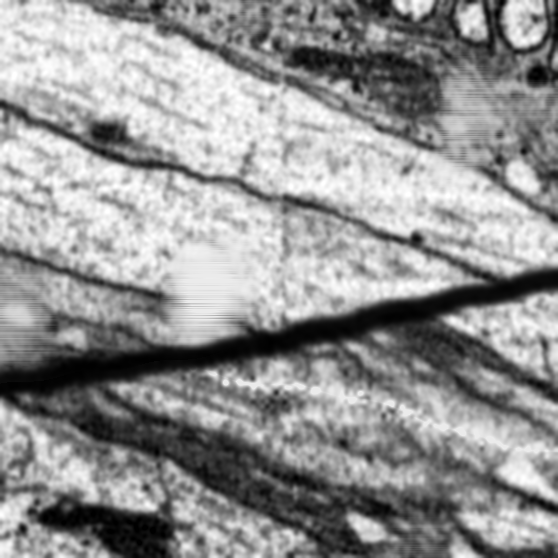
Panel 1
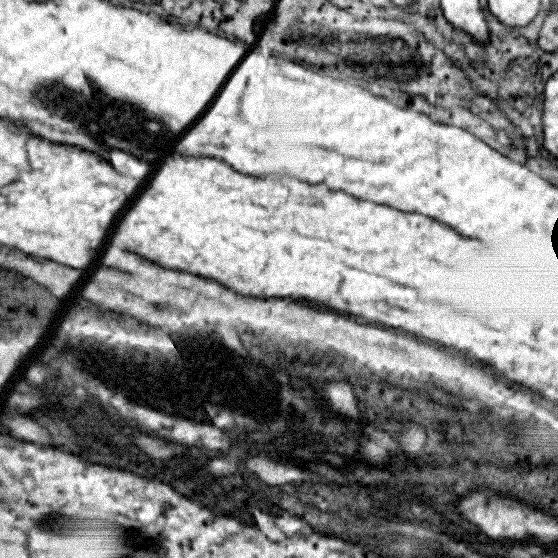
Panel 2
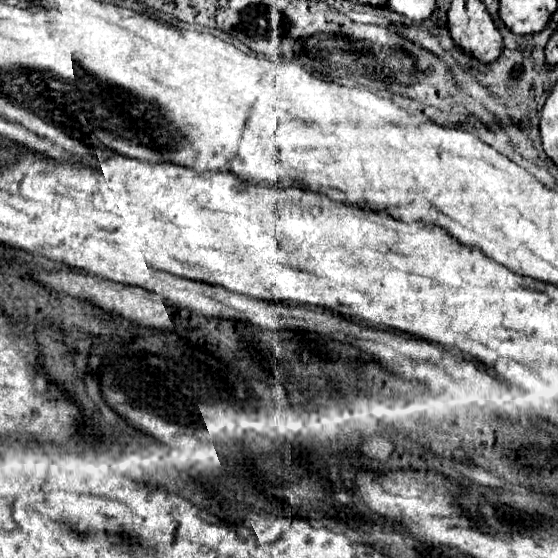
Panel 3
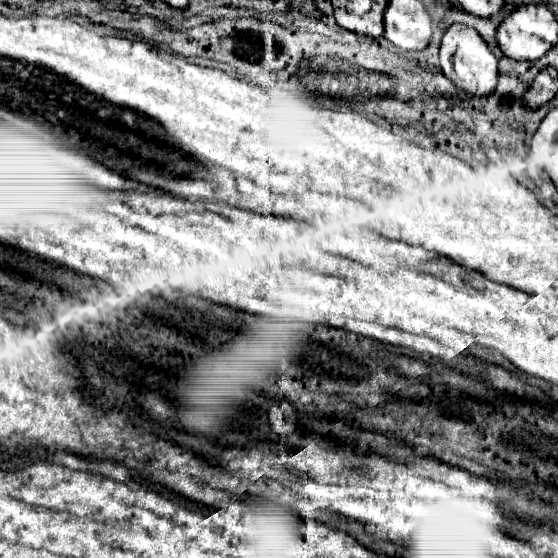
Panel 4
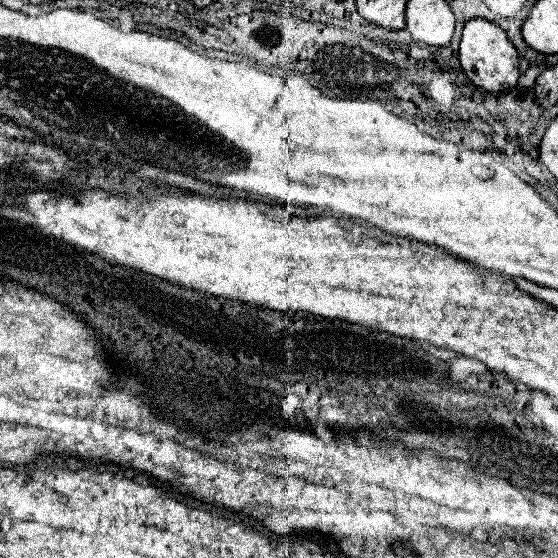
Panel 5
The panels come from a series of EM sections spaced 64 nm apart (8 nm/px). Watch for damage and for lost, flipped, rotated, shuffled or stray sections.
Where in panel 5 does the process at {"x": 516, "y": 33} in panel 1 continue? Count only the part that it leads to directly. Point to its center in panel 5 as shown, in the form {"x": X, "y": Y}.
{"x": 557, "y": 23}

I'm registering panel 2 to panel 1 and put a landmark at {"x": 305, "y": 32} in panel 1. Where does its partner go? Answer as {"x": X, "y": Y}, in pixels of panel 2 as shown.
{"x": 288, "y": 3}

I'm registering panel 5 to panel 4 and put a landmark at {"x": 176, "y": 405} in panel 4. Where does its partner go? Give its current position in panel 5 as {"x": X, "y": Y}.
{"x": 182, "y": 398}

